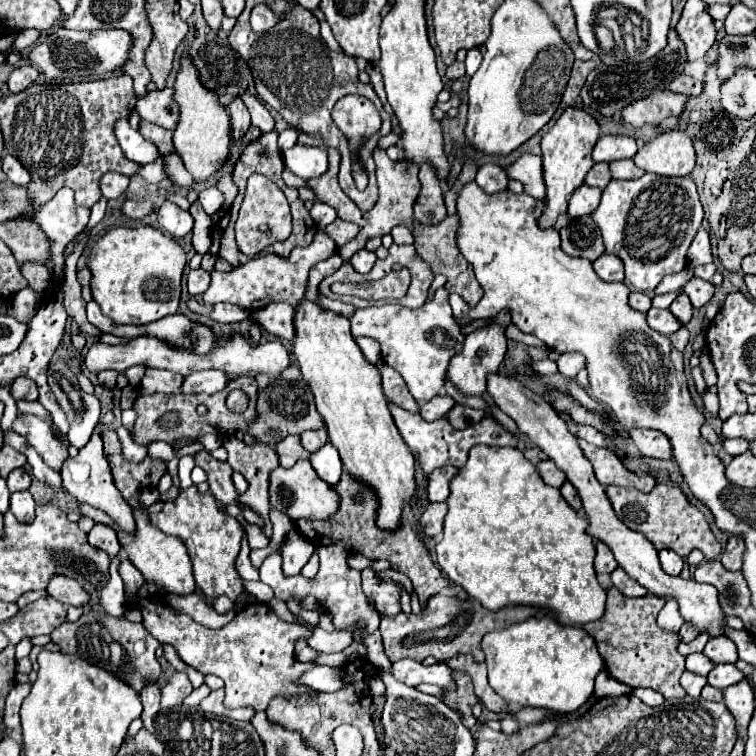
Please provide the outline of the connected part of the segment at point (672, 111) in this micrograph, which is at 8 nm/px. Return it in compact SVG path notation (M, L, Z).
M670 90L652 92L652 96L646 96L622 108L622 124L628 128L642 128L644 124L660 124L664 118L680 116L684 104L686 104L684 94L674 94Z

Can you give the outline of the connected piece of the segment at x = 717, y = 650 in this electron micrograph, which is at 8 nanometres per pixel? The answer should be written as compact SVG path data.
M712 636L704 648L704 654L714 662L730 662L734 664L738 660L738 652L736 652L736 644L724 636Z

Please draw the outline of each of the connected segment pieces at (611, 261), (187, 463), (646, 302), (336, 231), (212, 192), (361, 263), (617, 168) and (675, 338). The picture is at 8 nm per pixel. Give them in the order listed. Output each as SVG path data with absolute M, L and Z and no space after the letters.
M604 252L598 260L592 262L594 272L606 280L606 282L622 282L624 280L624 266L620 264L620 258L616 254Z
M183 456L180 458L180 484L182 488L190 488L194 482L190 480L190 472L196 466L192 456Z
M632 292L630 294L630 306L638 312L648 312L652 306L652 298L644 292Z
M336 218L336 220L328 226L328 234L336 240L338 246L344 246L348 240L352 240L352 238L356 236L356 232L358 232L356 224L344 222L344 220L340 220L340 218Z
M206 188L200 192L200 204L202 204L204 212L210 216L220 210L222 202L224 202L224 196L220 196L220 192L216 192L216 188Z
M360 250L360 252L356 252L356 254L350 258L350 264L352 264L354 270L360 272L360 274L368 274L368 272L372 270L374 262L376 262L376 254L370 252L370 250Z
M616 160L610 164L610 172L614 180L636 180L644 172L634 164L634 160Z
M682 326L682 328L676 330L674 334L670 334L670 340L672 340L672 344L674 344L678 350L684 350L684 348L686 348L688 338L690 338L690 332L688 332L686 326Z

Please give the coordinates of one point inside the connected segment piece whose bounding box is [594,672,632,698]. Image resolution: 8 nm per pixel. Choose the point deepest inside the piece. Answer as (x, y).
(605, 686)

